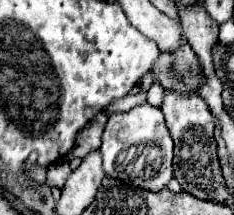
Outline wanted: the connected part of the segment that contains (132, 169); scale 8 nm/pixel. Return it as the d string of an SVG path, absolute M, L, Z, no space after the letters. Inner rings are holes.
M149 102L139 104L127 112L117 112L109 116L103 132L101 154L105 174L119 178L135 188L159 192L173 178L173 140L167 132L161 108L151 106Z

